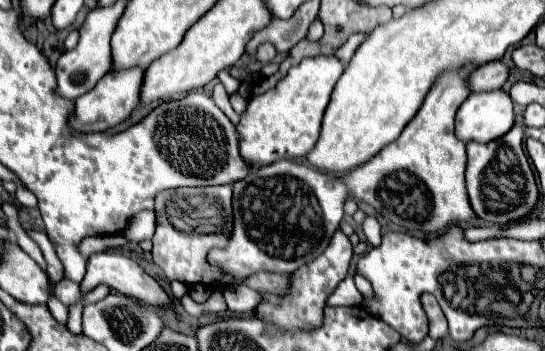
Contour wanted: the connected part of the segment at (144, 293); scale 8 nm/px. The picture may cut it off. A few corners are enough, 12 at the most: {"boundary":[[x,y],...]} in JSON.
{"boundary":[[92,253],[82,293],[112,289],[168,307],[170,299],[134,259]]}

